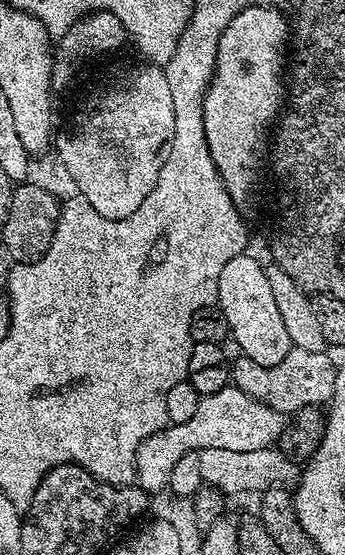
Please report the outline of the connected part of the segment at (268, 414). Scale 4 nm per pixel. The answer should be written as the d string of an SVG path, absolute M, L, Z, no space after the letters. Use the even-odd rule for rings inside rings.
M235 385L218 389L213 395L202 395L190 421L171 424L140 442L136 450L135 482L149 493L163 492L168 486L170 469L174 469L182 457L206 449L231 449L233 452L266 449L279 440L285 422L281 412L270 409L270 405L262 405L262 401L254 401L254 397L242 393Z

